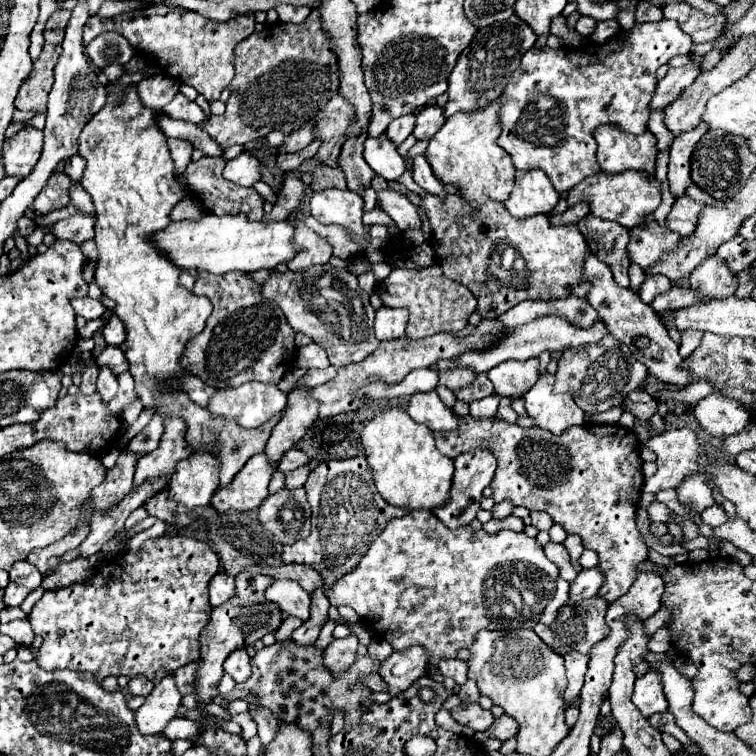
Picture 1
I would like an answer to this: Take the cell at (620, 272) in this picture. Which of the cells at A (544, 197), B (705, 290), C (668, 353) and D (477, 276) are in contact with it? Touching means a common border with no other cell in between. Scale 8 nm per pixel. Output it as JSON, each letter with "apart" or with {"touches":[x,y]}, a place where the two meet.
{"A":"apart","B":"apart","C":{"touches":[609,268]},"D":{"touches":[583,236]}}

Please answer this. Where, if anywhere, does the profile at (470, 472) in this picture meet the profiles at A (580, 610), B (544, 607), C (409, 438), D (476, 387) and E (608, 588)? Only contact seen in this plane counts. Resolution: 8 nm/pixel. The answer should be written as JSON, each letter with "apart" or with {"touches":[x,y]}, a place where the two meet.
{"A":"apart","B":{"touches":[444,524]},"C":{"touches":[450,486]},"D":"apart","E":{"touches":[483,448]}}

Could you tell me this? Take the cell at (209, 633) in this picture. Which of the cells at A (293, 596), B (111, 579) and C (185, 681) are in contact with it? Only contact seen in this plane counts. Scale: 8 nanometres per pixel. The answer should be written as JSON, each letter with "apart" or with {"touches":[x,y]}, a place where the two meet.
{"A":{"touches":[268,600]},"B":{"touches":[201,633]},"C":{"touches":[196,675]}}

